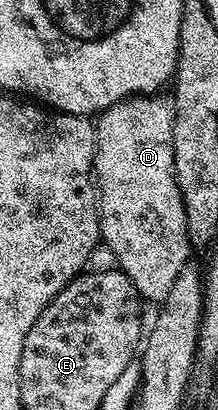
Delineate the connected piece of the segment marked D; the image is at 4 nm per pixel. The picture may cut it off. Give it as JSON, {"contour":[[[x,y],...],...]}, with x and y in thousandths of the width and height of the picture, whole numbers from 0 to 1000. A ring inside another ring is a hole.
{"contour":[[[651,229],[624,239],[555,244],[440,285],[445,363],[427,368],[427,427],[436,466],[454,480],[463,585],[518,612],[532,651],[583,668],[606,693],[642,695],[647,663],[702,663],[683,673],[683,702],[752,717],[798,695],[812,663],[872,641],[876,598],[858,522],[830,466],[803,434],[803,376],[794,373],[794,259],[739,229]]]}

